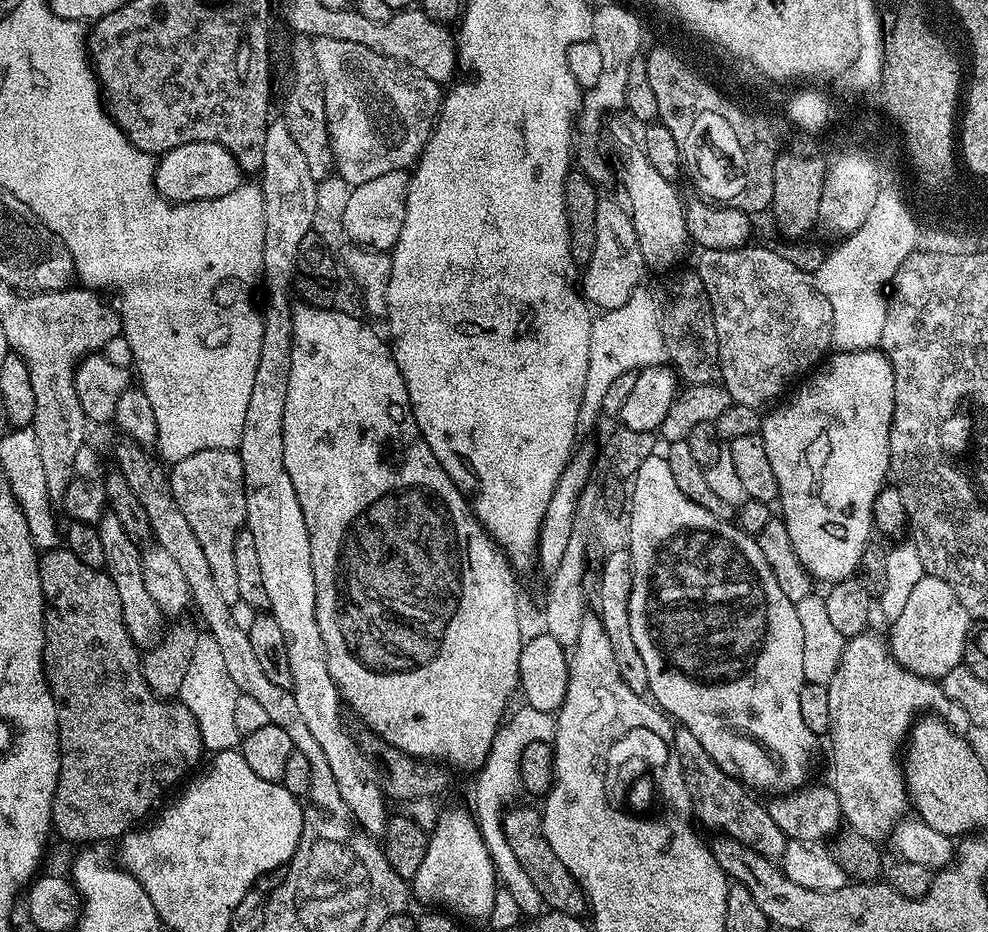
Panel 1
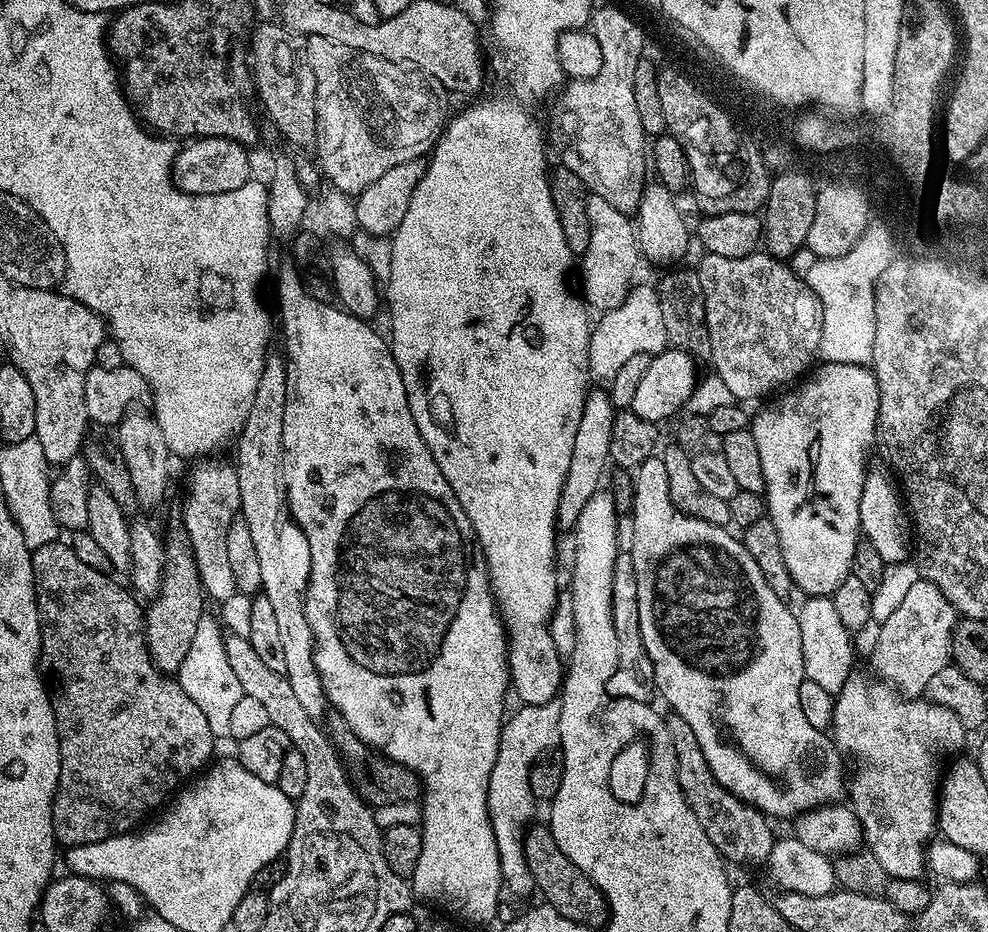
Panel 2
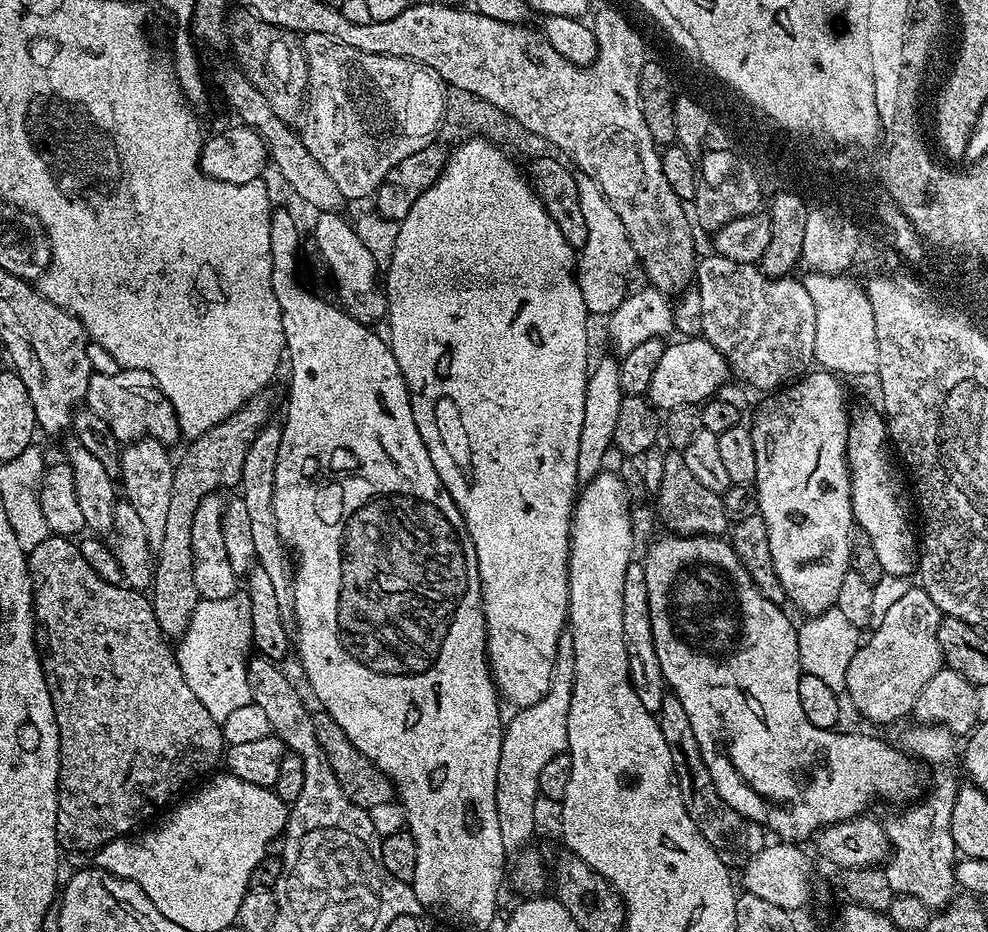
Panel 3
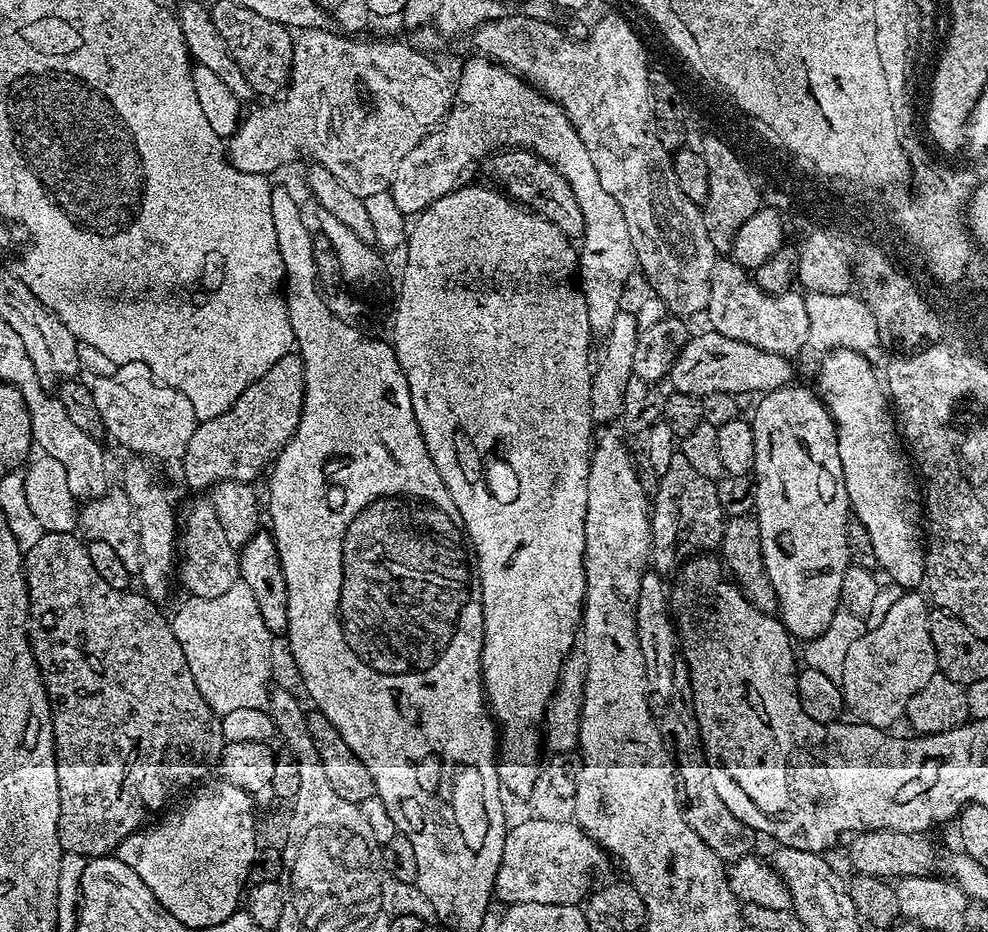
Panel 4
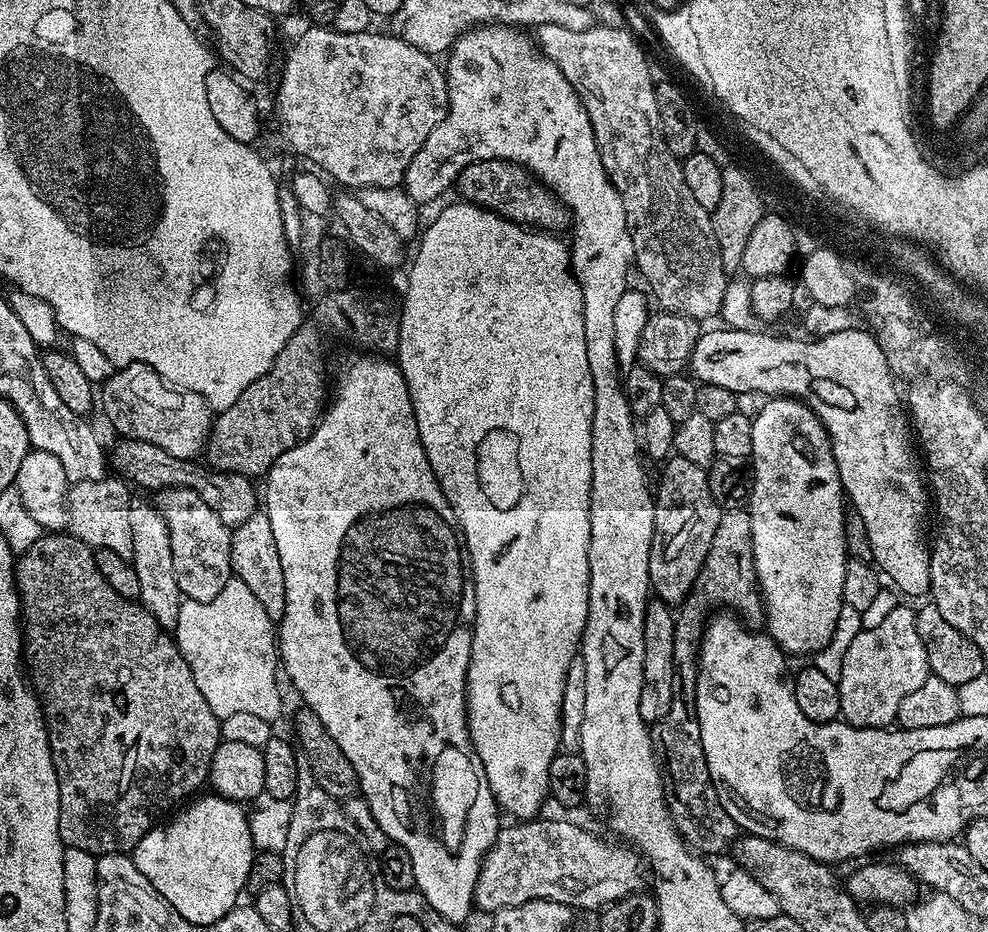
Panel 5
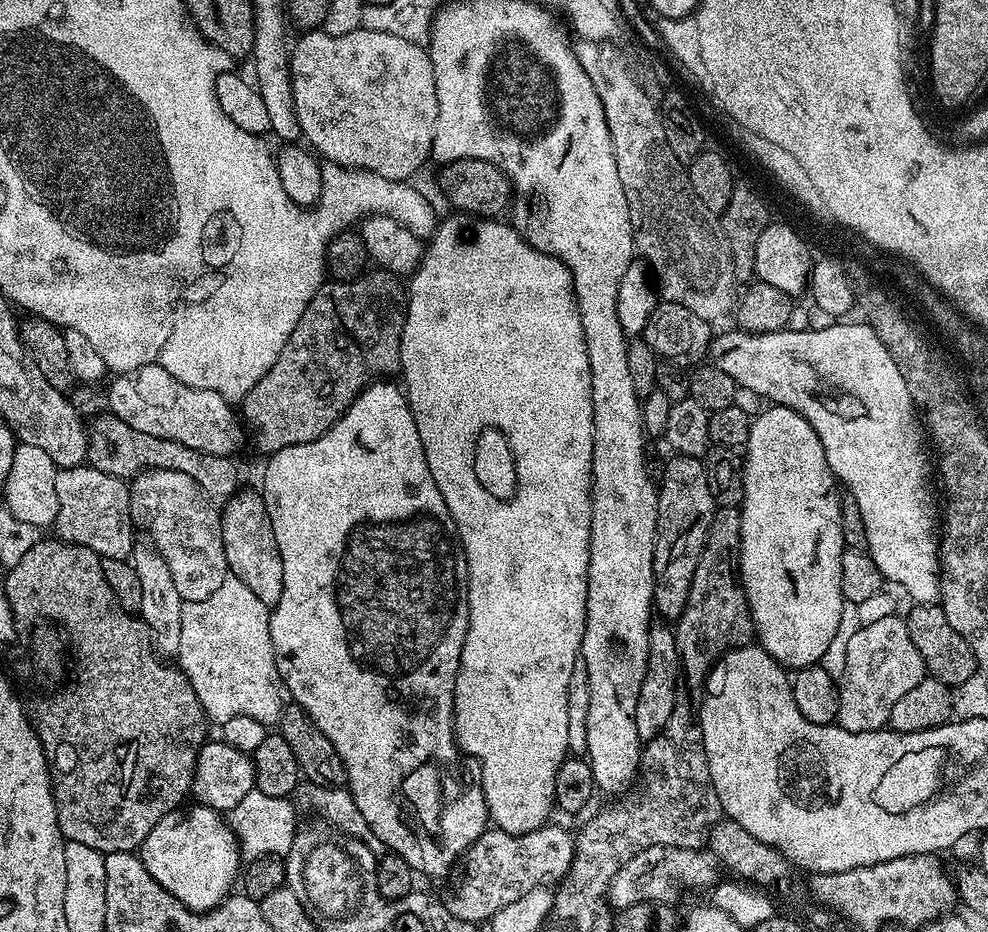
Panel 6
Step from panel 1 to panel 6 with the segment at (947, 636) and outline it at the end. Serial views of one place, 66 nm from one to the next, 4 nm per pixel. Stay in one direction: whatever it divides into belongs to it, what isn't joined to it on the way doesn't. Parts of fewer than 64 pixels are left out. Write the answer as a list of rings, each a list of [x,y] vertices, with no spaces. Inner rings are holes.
[[[899,615],[862,624],[846,651],[845,673],[839,678],[840,705],[836,720],[851,732],[878,732],[888,724],[890,710],[918,682],[926,678],[922,654],[910,639],[910,630]]]

